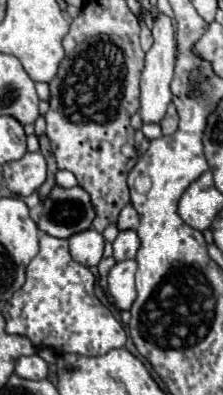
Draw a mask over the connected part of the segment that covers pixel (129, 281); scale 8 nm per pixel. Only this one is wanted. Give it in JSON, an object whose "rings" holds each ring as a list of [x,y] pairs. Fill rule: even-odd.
{"rings":[[[135,260],[117,262],[109,272],[109,294],[115,298],[121,310],[129,310],[137,292],[135,292]]]}

